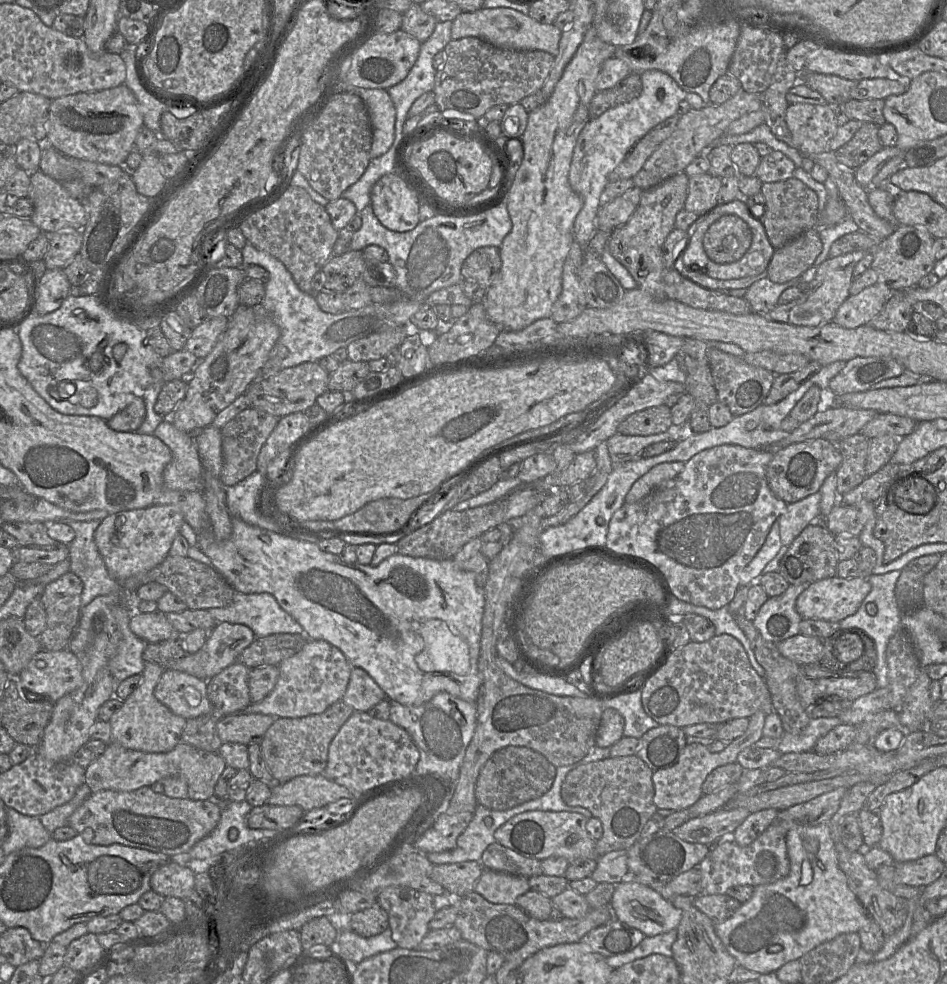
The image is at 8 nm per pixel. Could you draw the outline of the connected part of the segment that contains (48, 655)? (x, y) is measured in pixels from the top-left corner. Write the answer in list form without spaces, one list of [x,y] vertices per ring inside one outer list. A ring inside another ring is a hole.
[[[69,649],[38,652],[17,676],[21,691],[55,703],[83,682],[80,661]]]

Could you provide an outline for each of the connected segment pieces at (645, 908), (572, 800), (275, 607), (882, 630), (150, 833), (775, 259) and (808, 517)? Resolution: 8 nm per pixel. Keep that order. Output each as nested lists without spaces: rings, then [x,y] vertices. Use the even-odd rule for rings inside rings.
[[[631,876],[616,884],[610,908],[615,919],[640,930],[645,936],[650,937],[676,930],[682,918],[679,909],[664,899],[658,892],[646,884],[635,881]]]
[[[635,754],[581,764],[566,775],[561,788],[564,802],[588,809],[602,822],[603,835],[596,841],[598,857],[615,850],[627,850],[642,837],[645,824],[658,810],[653,801],[653,772]]]
[[[235,591],[229,606],[207,611],[217,623],[246,625],[256,638],[273,634],[304,634],[302,626],[269,593],[243,594]]]
[[[890,571],[885,574],[870,574],[867,576],[871,584],[871,591],[861,603],[859,609],[853,615],[844,618],[839,622],[840,629],[859,630],[868,635],[875,643],[877,651],[877,663],[873,670],[877,679],[877,687],[883,688],[889,685],[889,672],[886,660],[886,648],[889,640],[902,628],[902,610],[898,605],[895,587],[901,571]],[[868,603],[875,603],[877,606],[877,614],[870,616],[866,611]]]
[[[148,786],[134,791],[102,790],[84,800],[69,817],[67,826],[77,833],[92,829],[94,837],[91,844],[94,845],[117,843],[179,859],[216,828],[221,811],[221,803],[215,799],[170,798]]]
[[[812,229],[776,249],[766,270],[774,283],[799,281],[800,276],[814,265],[822,251],[819,229]]]
[[[818,491],[787,505],[786,511],[778,518],[783,546],[790,546],[808,525],[820,520],[820,502]]]

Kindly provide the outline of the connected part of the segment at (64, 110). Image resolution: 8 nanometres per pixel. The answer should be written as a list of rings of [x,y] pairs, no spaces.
[[[123,83],[99,91],[78,92],[51,101],[46,143],[64,155],[108,165],[124,166],[144,126],[132,91]]]

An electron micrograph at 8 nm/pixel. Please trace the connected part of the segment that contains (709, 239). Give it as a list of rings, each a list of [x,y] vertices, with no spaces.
[[[722,216],[704,232],[704,252],[716,264],[739,261],[751,244],[751,229],[737,216]]]

